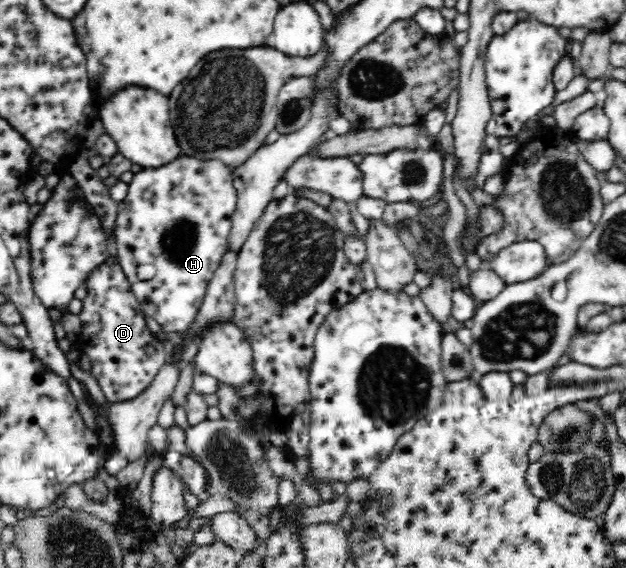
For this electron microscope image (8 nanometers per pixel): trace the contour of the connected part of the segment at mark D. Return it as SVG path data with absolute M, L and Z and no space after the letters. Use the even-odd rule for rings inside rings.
M106 259L90 271L85 283L87 297L82 299L79 313L82 332L78 340L83 353L92 361L92 374L106 400L126 402L142 396L154 378L167 365L168 354L157 335L150 332L143 320L144 313L132 293L129 281L118 259Z

